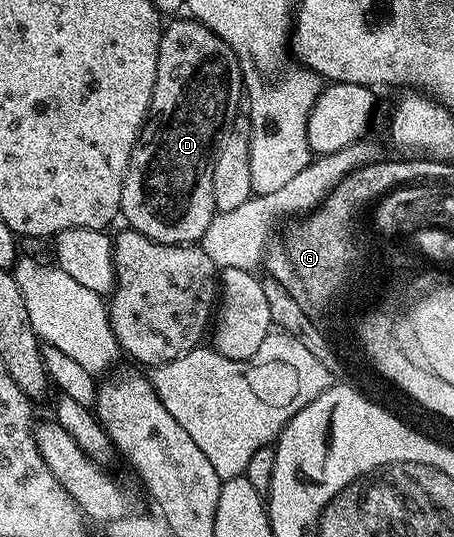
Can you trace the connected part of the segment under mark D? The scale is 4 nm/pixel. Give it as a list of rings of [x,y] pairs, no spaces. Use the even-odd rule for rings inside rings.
[[[182,18],[171,19],[162,34],[156,62],[156,86],[152,90],[146,120],[142,123],[142,133],[126,167],[120,216],[123,221],[127,220],[125,223],[129,227],[155,242],[198,244],[216,215],[212,194],[216,154],[220,154],[220,142],[224,142],[234,117],[239,115],[238,103],[244,100],[244,77],[238,55],[224,38],[198,20],[178,19]]]

